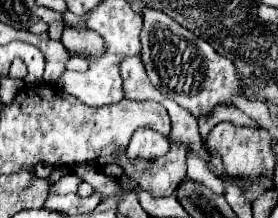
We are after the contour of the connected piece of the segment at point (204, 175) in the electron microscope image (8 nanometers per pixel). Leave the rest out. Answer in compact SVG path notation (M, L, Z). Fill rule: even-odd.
M187 151L187 176L200 182L216 194L222 195L224 187L222 181L216 177L197 155Z

